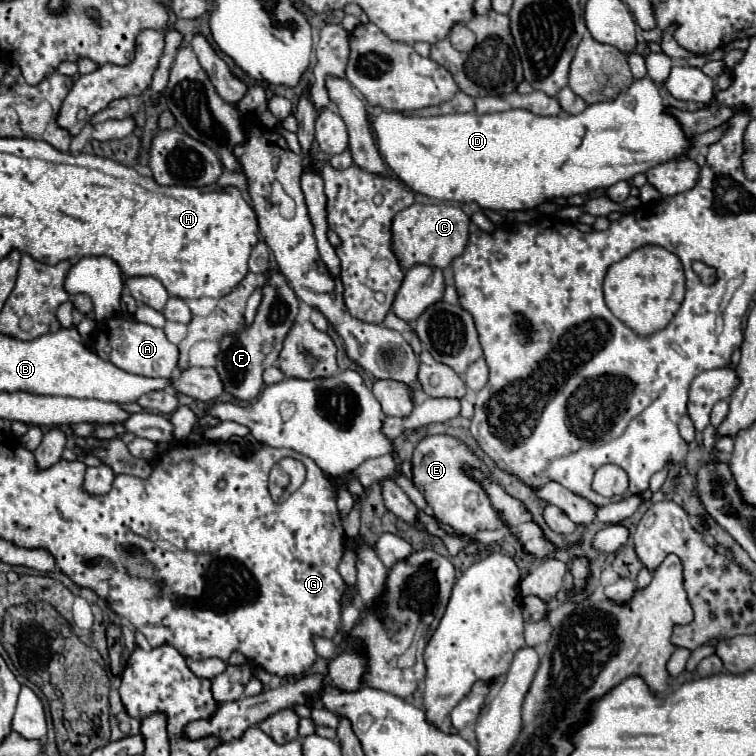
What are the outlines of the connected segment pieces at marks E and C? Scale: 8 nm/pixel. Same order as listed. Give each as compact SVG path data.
M426 436L414 450L412 466L414 486L424 494L426 502L432 506L434 516L440 522L450 524L454 530L462 534L502 528L502 520L490 506L486 492L480 488L478 482L470 480L462 472L464 466L482 466L482 462L460 440L450 436Z
M412 204L394 216L392 222L392 250L398 258L402 270L408 270L416 264L436 266L440 270L448 268L450 262L464 252L468 242L468 224L470 218L450 204Z

